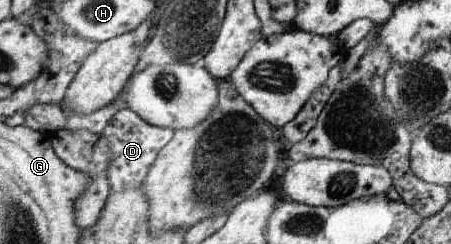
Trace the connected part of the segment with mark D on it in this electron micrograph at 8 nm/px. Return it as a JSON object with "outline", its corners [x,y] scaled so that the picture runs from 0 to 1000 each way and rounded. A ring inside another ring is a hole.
{"outline":[[[284,439],[262,451],[226,541],[248,578],[248,594],[239,607],[244,619],[242,725],[253,795],[310,766],[344,676],[355,623],[375,578],[381,578],[388,549],[381,529],[319,496],[310,471]]]}

